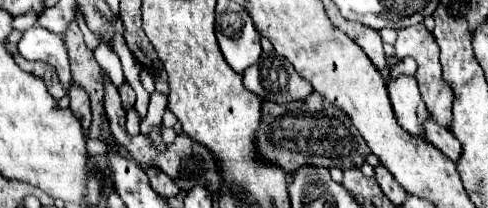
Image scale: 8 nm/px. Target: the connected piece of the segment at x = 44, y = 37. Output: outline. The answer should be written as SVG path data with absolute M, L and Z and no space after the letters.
M33 25L23 33L19 41L19 53L29 61L45 61L51 67L55 67L61 85L65 87L65 91L69 91L69 83L73 83L73 79L69 71L65 41L61 35L49 33L47 29Z

